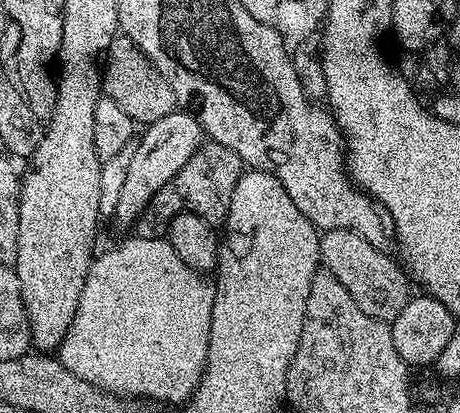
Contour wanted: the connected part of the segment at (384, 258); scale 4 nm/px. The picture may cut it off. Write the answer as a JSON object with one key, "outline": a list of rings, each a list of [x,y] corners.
{"outline":[[[349,229],[324,231],[319,236],[319,257],[326,271],[349,289],[349,297],[357,301],[357,309],[361,309],[361,313],[369,313],[369,317],[390,324],[413,298],[413,290],[406,270],[396,260],[395,264],[387,253],[384,248],[374,247],[365,241],[365,237]]]}

